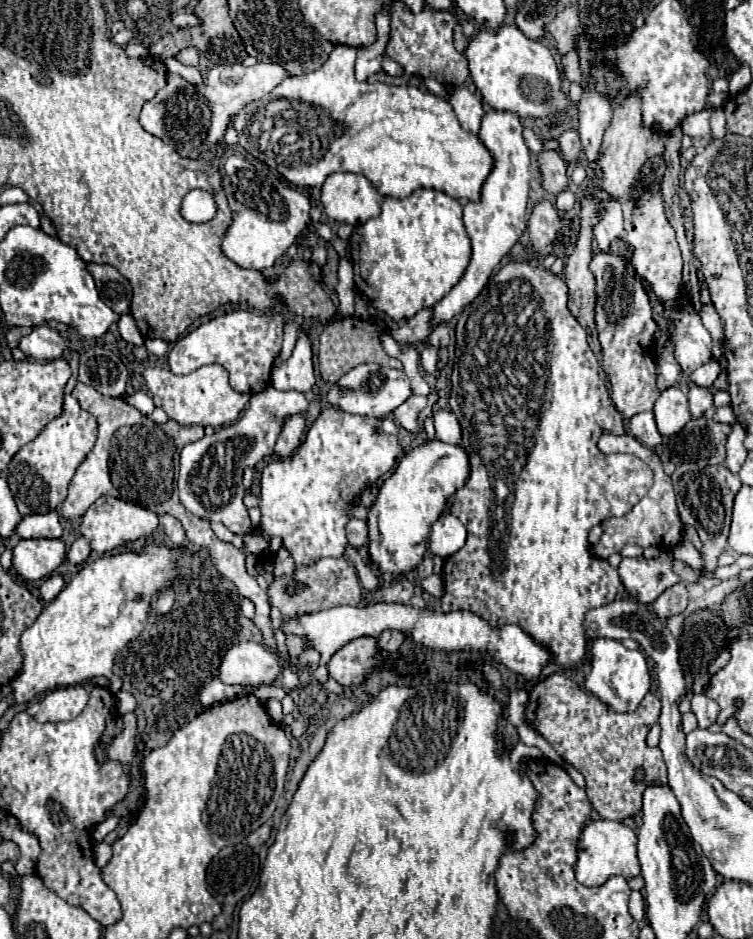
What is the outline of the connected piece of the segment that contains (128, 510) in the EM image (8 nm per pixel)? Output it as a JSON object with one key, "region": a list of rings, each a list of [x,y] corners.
{"region":[[[102,496],[98,498],[82,516],[80,524],[80,534],[90,542],[90,548],[98,554],[106,554],[126,542],[138,540],[138,538],[148,538],[158,526],[158,516],[142,506],[112,498],[112,496]]]}

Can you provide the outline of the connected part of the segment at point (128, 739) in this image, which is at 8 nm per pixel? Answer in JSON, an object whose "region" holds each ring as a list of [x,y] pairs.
{"region":[[[124,714],[122,716],[124,722],[124,730],[114,738],[114,742],[110,744],[110,758],[122,762],[126,766],[126,770],[130,770],[132,758],[134,758],[134,738],[136,738],[136,716],[134,714]]]}

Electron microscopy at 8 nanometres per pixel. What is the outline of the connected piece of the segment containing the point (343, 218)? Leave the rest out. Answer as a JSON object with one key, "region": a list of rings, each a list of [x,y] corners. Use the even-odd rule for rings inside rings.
{"region":[[[330,174],[320,188],[320,196],[326,216],[334,222],[350,222],[360,226],[368,218],[380,214],[382,196],[362,174]]]}

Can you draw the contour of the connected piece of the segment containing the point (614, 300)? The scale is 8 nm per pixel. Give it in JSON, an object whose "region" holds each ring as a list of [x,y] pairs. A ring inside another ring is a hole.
{"region":[[[594,252],[590,270],[596,278],[596,330],[602,346],[602,370],[610,382],[610,398],[624,418],[652,410],[660,396],[656,388],[656,364],[650,354],[658,324],[652,318],[650,294],[644,282],[630,270],[624,254]]]}

